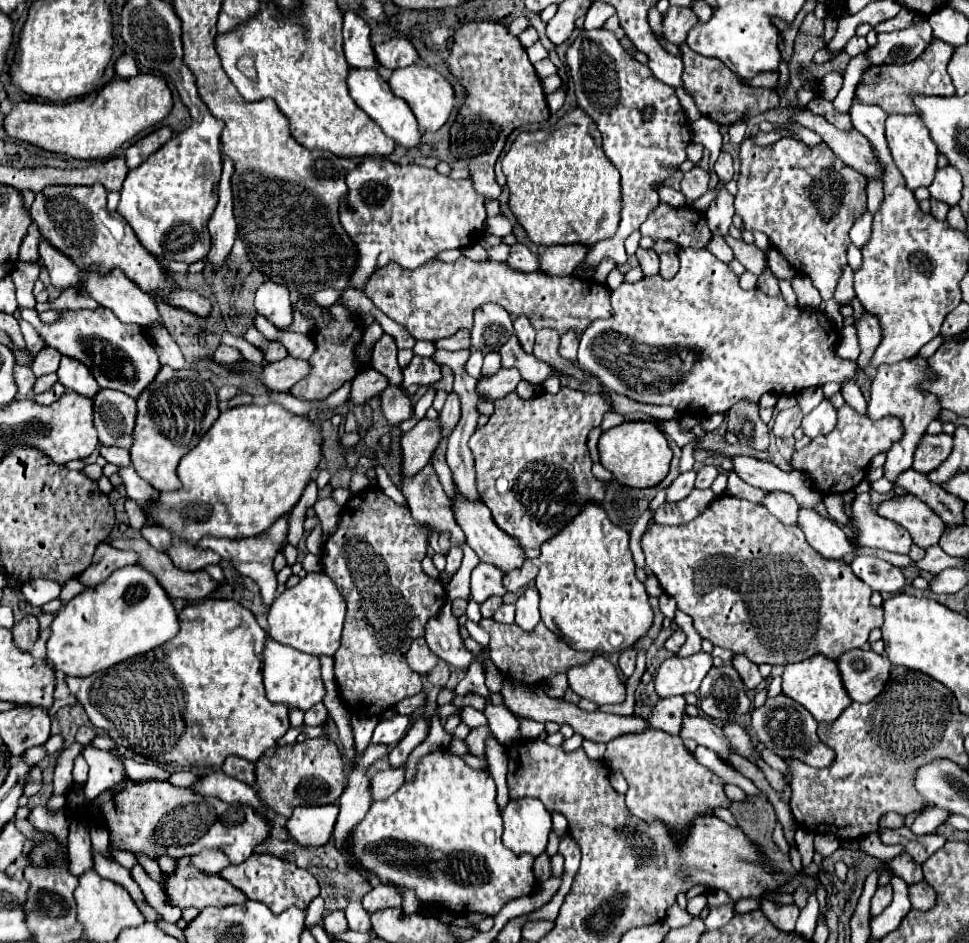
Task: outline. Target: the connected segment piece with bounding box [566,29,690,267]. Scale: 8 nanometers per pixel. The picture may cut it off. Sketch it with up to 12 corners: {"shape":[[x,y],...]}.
{"shape":[[606,29],[566,53],[578,107],[622,175],[622,221],[586,263],[624,241],[686,161],[676,91]]}

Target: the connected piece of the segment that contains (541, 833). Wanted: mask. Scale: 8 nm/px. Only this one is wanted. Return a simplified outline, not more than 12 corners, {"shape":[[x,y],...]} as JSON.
{"shape":[[534,797],[502,809],[504,847],[542,855],[552,817]]}

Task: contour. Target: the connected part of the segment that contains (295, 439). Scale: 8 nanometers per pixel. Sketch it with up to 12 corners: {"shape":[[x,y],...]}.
{"shape":[[240,405],[184,455],[146,509],[196,545],[290,513],[322,429]]}

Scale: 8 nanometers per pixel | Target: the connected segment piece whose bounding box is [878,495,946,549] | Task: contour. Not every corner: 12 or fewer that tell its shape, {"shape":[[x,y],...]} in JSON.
{"shape":[[918,497],[888,499],[878,515],[896,521],[920,549],[936,545],[944,521]]}

